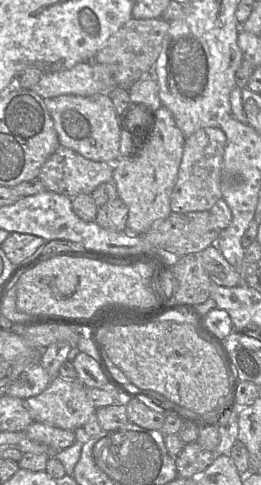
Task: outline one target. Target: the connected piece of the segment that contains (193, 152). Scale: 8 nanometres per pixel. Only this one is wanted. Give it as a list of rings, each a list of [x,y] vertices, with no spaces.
[[[219,127],[202,128],[185,138],[183,156],[170,199],[172,212],[209,211],[221,199],[220,179],[225,145],[226,136]]]

